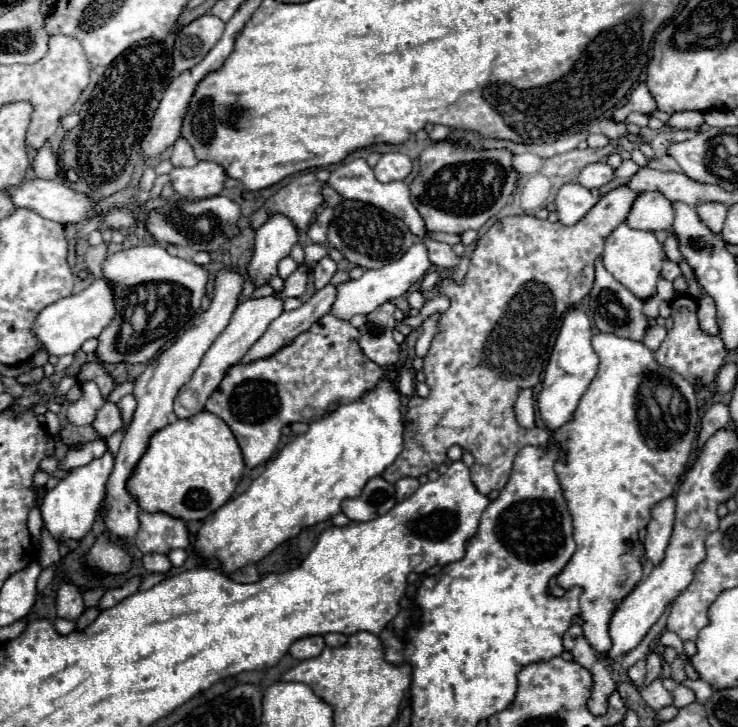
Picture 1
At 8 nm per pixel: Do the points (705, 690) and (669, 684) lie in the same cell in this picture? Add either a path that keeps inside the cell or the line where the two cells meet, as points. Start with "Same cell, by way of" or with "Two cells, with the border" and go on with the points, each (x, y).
Two cells, with the border (681, 683), (683, 685), (686, 685), (688, 688), (691, 688), (696, 693), (697, 701)

